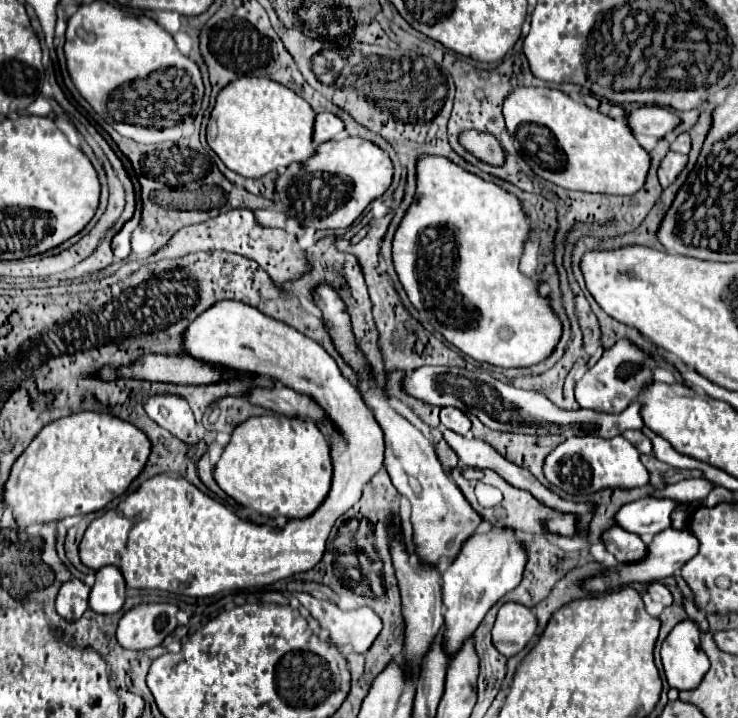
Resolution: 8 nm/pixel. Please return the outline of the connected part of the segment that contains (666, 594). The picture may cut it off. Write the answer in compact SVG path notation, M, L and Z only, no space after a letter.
M651 583L649 585L649 593L651 593L653 601L659 601L663 605L671 605L673 603L673 595L671 595L671 591L663 583Z

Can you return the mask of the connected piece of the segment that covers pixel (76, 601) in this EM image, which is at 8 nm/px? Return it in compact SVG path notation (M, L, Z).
M69 579L67 583L63 583L63 587L59 589L57 595L57 613L61 617L65 617L67 621L75 621L79 619L85 609L87 609L87 599L89 599L89 585L85 585L81 579Z

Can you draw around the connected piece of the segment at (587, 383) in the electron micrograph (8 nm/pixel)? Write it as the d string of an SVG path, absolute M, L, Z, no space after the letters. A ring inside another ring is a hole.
M621 339L619 345L613 345L613 349L605 351L603 357L591 367L575 385L575 399L583 409L591 409L604 413L620 413L633 399L635 393L639 393L639 385L643 381L651 381L651 371L647 369L645 361L649 357L639 351L633 343Z

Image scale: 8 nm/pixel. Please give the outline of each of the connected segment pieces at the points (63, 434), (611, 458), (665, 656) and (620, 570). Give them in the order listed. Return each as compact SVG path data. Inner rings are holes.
M81 411L57 419L49 423L45 429L41 429L41 433L15 461L5 487L5 503L13 507L13 515L19 527L27 527L33 523L49 523L71 515L99 511L131 485L131 481L143 471L149 453L151 453L149 437L141 429L129 425L119 417L95 411Z
M571 437L557 445L543 463L543 473L545 479L567 493L567 499L575 499L581 495L575 493L597 493L603 489L633 489L633 487L643 487L649 483L647 469L639 461L639 451L625 439L625 437L615 437L615 439L603 439L603 437Z
M693 619L681 621L667 635L660 655L667 683L679 691L695 689L711 667L699 645L699 627Z
M685 527L685 529L665 529L663 533L657 533L653 537L653 541L649 543L649 555L647 561L639 563L639 565L617 565L613 569L607 569L603 575L589 579L585 583L587 591L605 591L609 587L619 587L619 585L627 585L633 581L657 581L657 579L665 579L671 577L677 569L681 569L695 553L699 551L699 541L697 537Z

